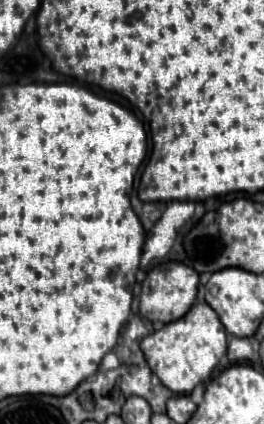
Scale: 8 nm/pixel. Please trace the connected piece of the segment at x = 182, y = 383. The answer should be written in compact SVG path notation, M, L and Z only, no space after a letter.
M196 303L182 319L146 335L140 343L140 349L146 357L146 363L158 375L164 387L174 393L190 393L198 383L210 377L220 357L226 355L226 345L226 329L216 311L208 303Z

